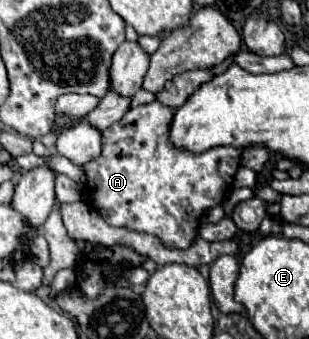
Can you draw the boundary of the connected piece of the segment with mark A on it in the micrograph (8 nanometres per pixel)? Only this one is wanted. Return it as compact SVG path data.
M161 102L135 106L121 122L117 122L117 126L103 130L103 152L99 158L87 162L95 164L95 172L91 172L91 168L85 170L89 186L95 186L95 210L105 210L105 222L153 234L167 246L189 248L197 236L203 214L209 208L219 206L231 192L243 150L217 146L193 154L173 146L169 140L173 114L175 108Z

